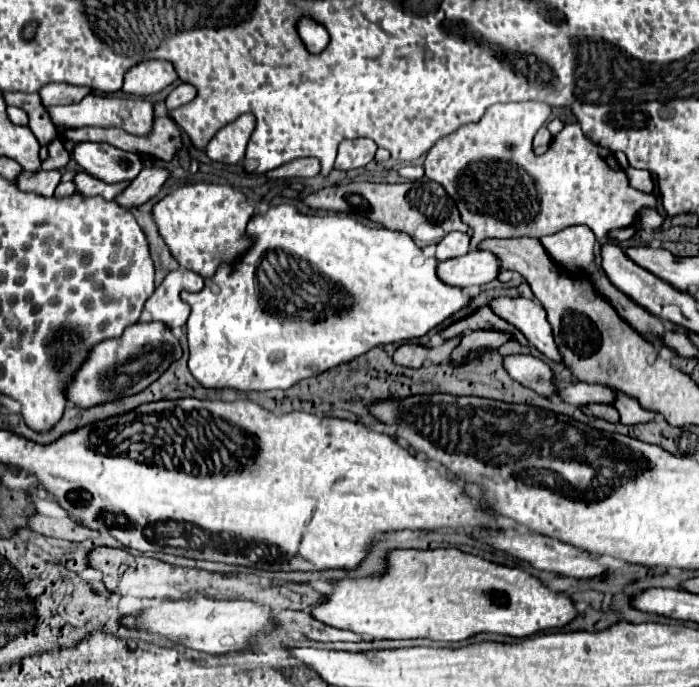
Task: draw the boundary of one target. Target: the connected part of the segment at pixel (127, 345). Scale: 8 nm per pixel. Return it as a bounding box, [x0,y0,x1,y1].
[66,322,182,410]

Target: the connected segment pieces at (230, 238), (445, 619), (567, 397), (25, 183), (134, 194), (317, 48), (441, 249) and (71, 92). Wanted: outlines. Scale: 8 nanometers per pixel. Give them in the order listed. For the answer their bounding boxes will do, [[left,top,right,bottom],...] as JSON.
[[152,182,256,278],[312,548,582,642],[556,378,614,406],[16,170,62,196],[114,166,168,210],[298,18,330,54],[436,232,470,262],[38,84,90,104]]

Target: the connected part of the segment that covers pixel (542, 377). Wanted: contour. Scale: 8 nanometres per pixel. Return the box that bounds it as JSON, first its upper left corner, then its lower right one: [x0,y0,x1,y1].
[504,354,556,398]

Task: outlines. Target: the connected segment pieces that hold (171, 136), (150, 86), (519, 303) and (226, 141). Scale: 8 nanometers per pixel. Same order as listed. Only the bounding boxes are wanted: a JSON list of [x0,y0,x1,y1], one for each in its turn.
[[62,118,182,162],[122,60,178,96],[490,298,562,362],[206,114,254,164]]

